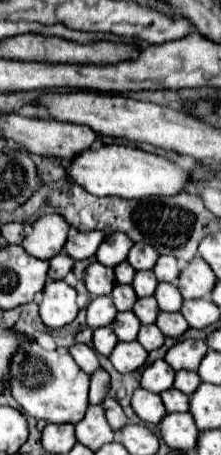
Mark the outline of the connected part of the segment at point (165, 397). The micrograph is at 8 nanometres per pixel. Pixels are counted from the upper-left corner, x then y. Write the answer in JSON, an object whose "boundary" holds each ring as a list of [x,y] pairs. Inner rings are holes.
{"boundary":[[[170,388],[168,392],[160,392],[160,398],[168,412],[186,412],[188,410],[188,396],[182,394],[180,390]]]}

